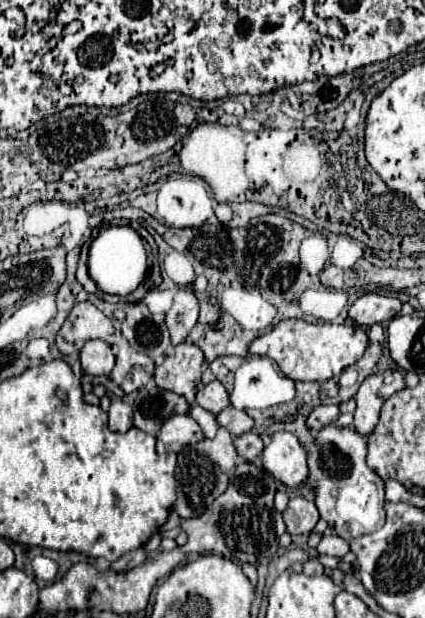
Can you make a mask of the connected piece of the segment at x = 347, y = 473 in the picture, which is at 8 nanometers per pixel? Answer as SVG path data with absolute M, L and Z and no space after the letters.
M334 424L322 428L316 436L316 448L308 456L308 468L308 486L314 492L320 518L334 526L338 536L350 542L384 524L384 482L366 464L366 438L358 432L352 428L336 428Z

